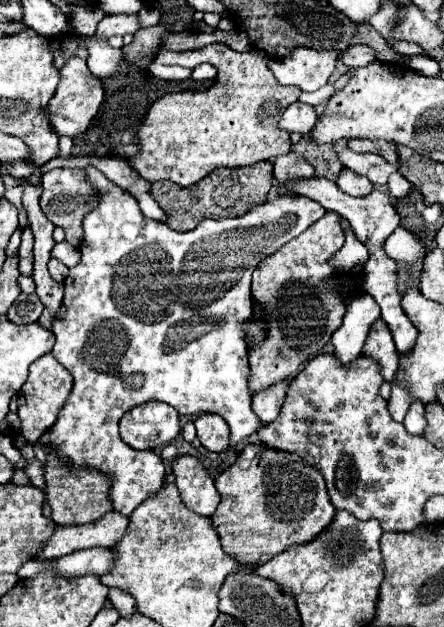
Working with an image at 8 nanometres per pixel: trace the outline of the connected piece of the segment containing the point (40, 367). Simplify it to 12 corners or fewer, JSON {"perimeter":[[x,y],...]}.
{"perimeter":[[52,354],[30,366],[18,394],[20,434],[46,463],[38,440],[74,386]]}

